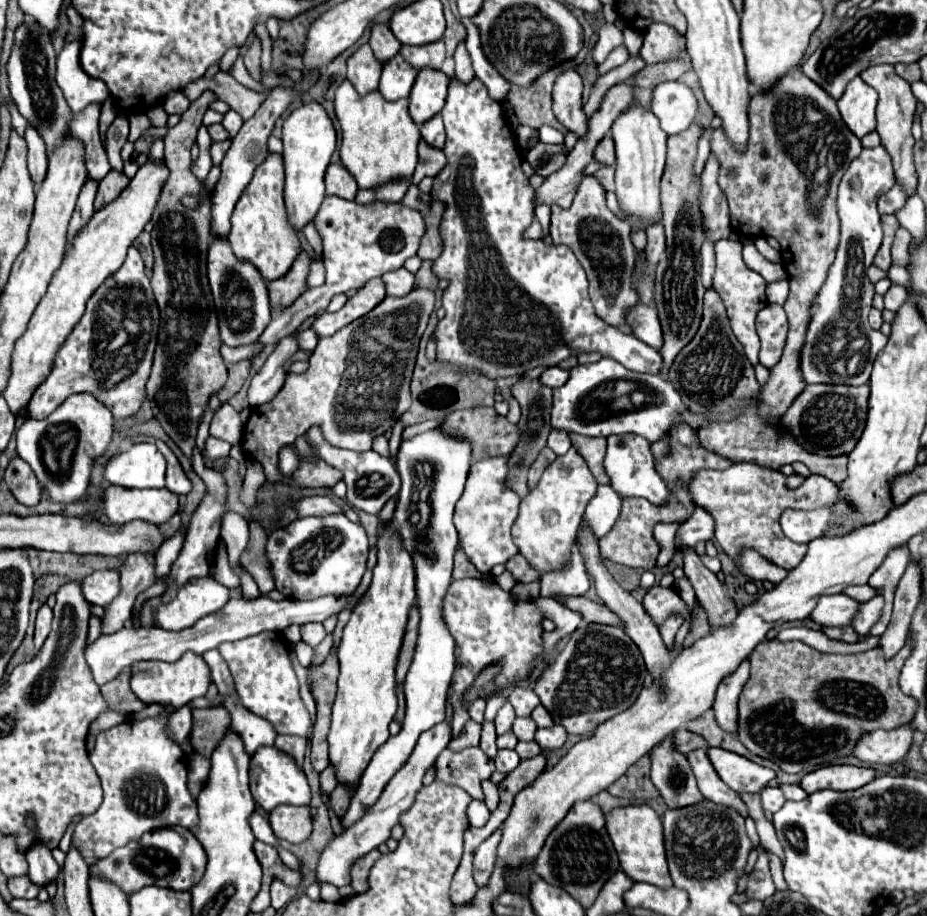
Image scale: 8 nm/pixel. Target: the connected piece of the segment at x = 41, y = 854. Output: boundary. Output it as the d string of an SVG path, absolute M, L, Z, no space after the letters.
M33 842L25 856L29 864L29 878L37 886L45 886L47 882L51 882L57 876L59 866L55 858L51 856L51 850L47 850L43 842Z

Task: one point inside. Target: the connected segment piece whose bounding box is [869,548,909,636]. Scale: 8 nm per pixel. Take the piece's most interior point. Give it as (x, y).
(887, 576)

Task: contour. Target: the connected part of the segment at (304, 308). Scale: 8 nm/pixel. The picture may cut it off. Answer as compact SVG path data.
M325 196L315 224L319 234L323 236L323 264L327 268L327 280L319 288L305 290L287 310L277 312L273 322L267 326L265 334L259 336L259 344L277 344L287 334L293 334L299 324L303 324L309 316L325 310L329 300L335 294L349 292L353 288L361 288L371 278L379 278L385 272L393 272L403 266L403 262L415 256L419 248L421 234L425 234L425 222L417 210L411 210L403 204L385 204L373 202L367 206L359 206L355 202L343 200L339 196Z

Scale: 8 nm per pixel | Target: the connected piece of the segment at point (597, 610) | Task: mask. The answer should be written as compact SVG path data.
M567 596L567 598L559 598L559 604L581 614L585 622L597 622L597 624L613 624L613 626L621 626L619 620L615 620L615 616L611 614L611 610L607 610L607 606L597 604L585 596Z

